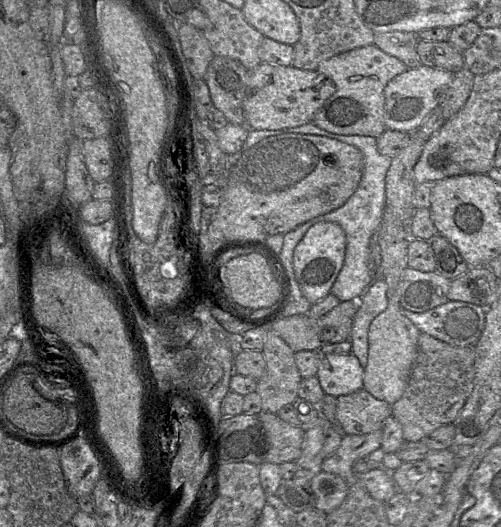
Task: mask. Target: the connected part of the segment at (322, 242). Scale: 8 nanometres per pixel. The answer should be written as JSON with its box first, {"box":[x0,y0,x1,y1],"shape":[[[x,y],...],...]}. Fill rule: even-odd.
{"box":[293,222,346,304],"shape":[[[318,222],[311,226],[297,244],[293,253],[293,268],[303,295],[311,304],[326,297],[343,267],[346,252],[346,234],[334,222]]]}

